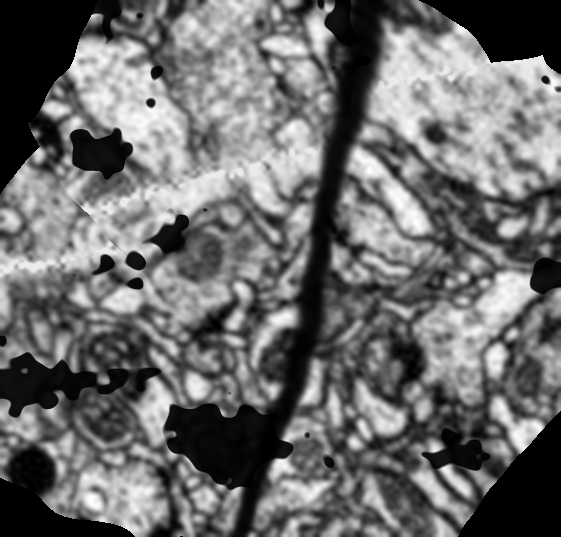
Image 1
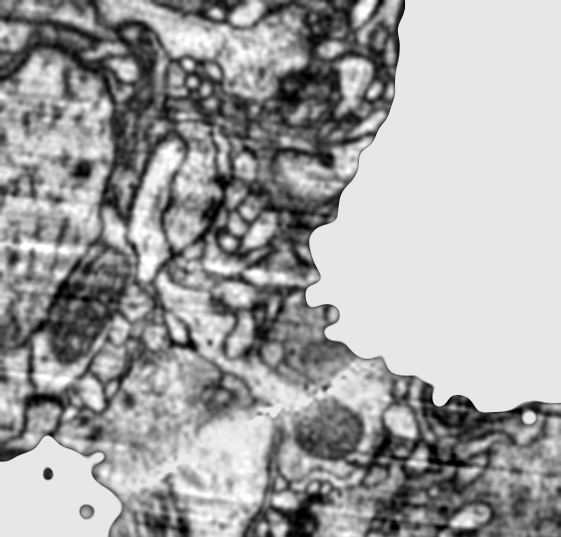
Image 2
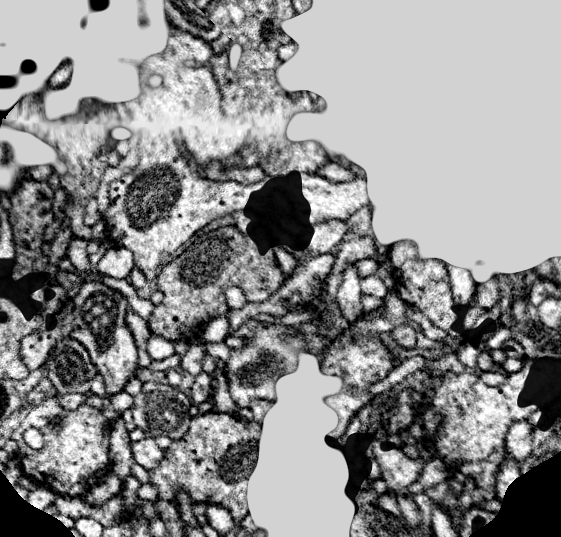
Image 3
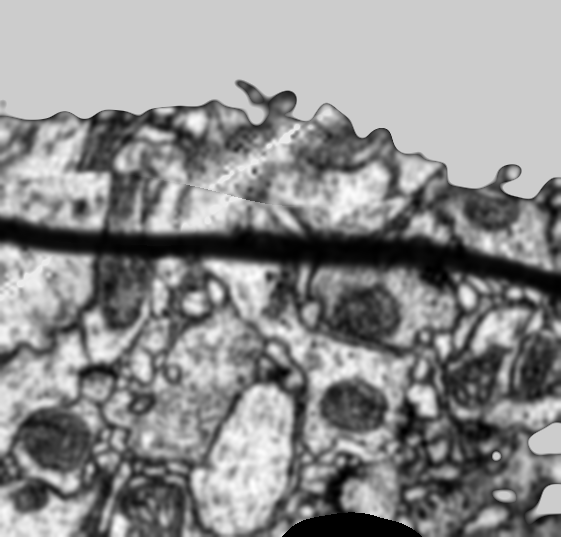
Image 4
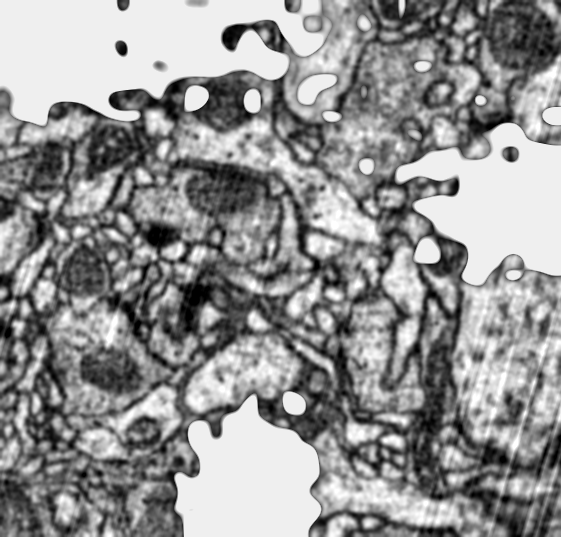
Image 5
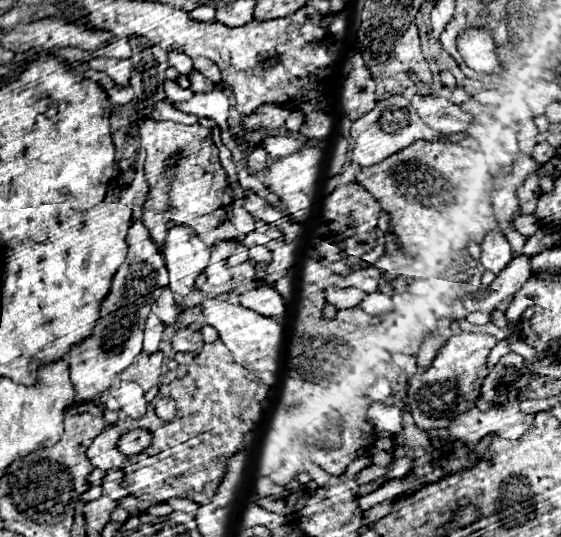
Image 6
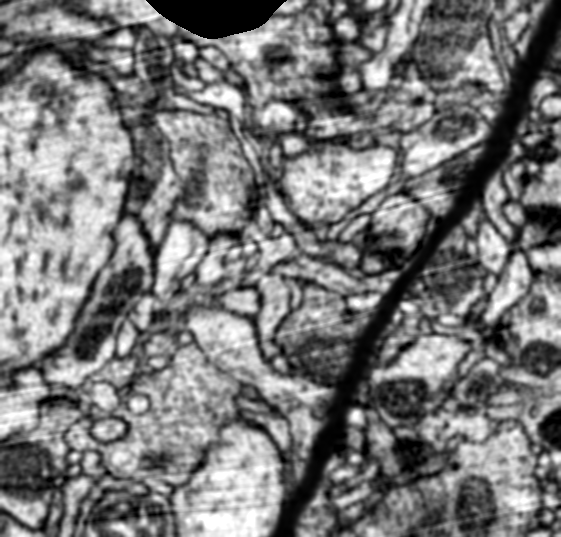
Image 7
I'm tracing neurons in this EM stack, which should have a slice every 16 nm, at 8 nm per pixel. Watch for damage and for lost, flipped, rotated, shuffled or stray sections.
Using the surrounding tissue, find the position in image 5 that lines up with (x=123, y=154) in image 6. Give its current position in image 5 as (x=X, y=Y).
(x=442, y=374)

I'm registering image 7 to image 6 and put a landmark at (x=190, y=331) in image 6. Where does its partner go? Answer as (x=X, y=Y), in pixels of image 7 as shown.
(x=166, y=337)

